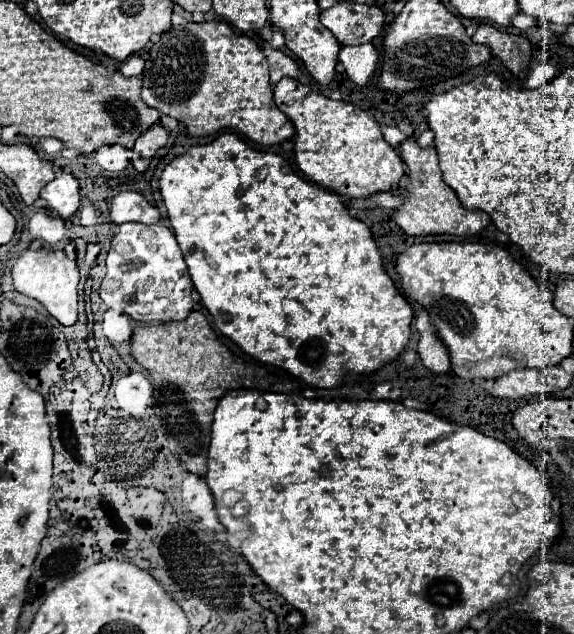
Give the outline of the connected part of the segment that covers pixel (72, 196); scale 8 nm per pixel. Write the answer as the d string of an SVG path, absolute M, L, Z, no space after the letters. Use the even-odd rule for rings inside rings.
M59 172L57 178L41 190L41 198L47 200L47 206L61 218L69 218L79 208L79 182L73 174Z

